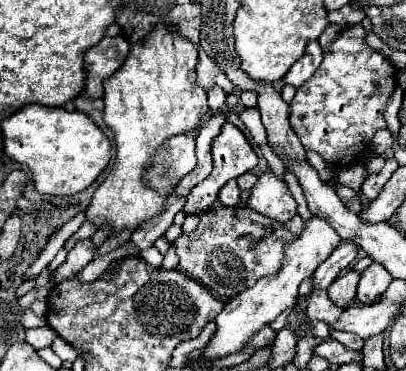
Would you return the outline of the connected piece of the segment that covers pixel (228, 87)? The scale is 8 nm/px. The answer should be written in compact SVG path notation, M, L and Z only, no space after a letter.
M199 47L199 60L196 66L198 72L198 82L202 88L212 88L212 86L220 86L224 88L228 94L234 90L234 84L226 78L226 74L218 68L218 64L213 58L208 56L201 47Z

